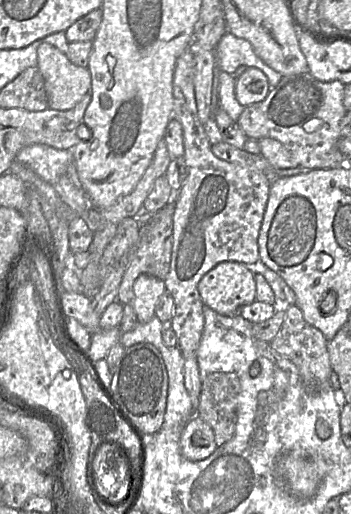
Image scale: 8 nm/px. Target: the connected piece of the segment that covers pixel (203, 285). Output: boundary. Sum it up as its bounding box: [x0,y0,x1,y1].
[198,261,256,316]

